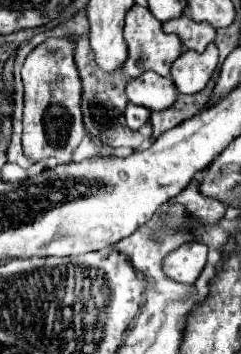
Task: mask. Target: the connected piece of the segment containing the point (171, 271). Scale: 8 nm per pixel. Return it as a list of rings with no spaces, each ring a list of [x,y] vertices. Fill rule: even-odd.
[[[199,241],[183,243],[179,249],[171,251],[163,261],[163,271],[169,279],[177,283],[195,283],[199,273],[207,263],[207,245]]]

